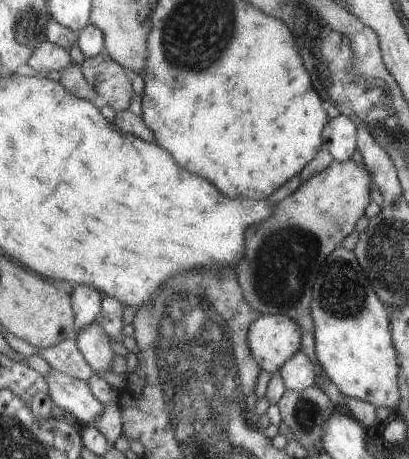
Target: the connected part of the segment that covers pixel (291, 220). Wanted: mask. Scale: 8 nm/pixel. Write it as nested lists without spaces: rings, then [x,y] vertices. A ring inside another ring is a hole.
[[[335,159],[330,167],[305,181],[292,195],[276,204],[274,215],[270,219],[266,219],[266,223],[262,223],[260,229],[250,227],[246,231],[246,253],[238,263],[238,277],[240,277],[242,289],[244,289],[245,299],[250,299],[249,302],[259,313],[274,313],[274,309],[282,309],[284,315],[294,318],[302,326],[302,348],[315,361],[316,373],[322,369],[326,374],[316,353],[315,319],[311,310],[314,283],[316,283],[316,277],[322,271],[322,265],[326,263],[325,259],[328,258],[328,255],[334,249],[338,249],[338,245],[342,245],[342,241],[354,231],[356,221],[364,215],[368,203],[372,201],[370,190],[375,188],[371,181],[371,173],[365,168],[363,161],[356,165],[351,160],[341,162]],[[254,239],[260,239],[260,241],[256,241],[258,243],[256,251],[252,249]]]

